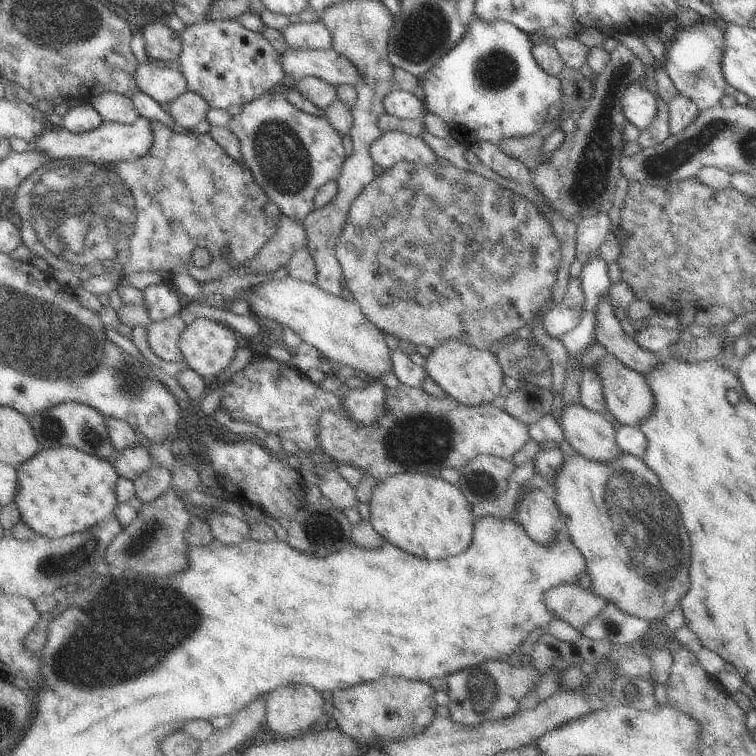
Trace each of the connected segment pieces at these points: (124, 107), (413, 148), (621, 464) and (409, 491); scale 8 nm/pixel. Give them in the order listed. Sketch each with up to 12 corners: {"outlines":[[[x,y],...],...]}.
{"outlines":[[[106,91],[89,102],[105,121],[131,125],[139,114],[126,95]],[[392,131],[370,147],[388,170],[405,161],[431,165],[439,156],[420,137]],[[574,452],[551,488],[593,592],[653,625],[690,538],[643,459]],[[424,473],[372,491],[370,524],[428,560],[464,552],[477,518]]]}

